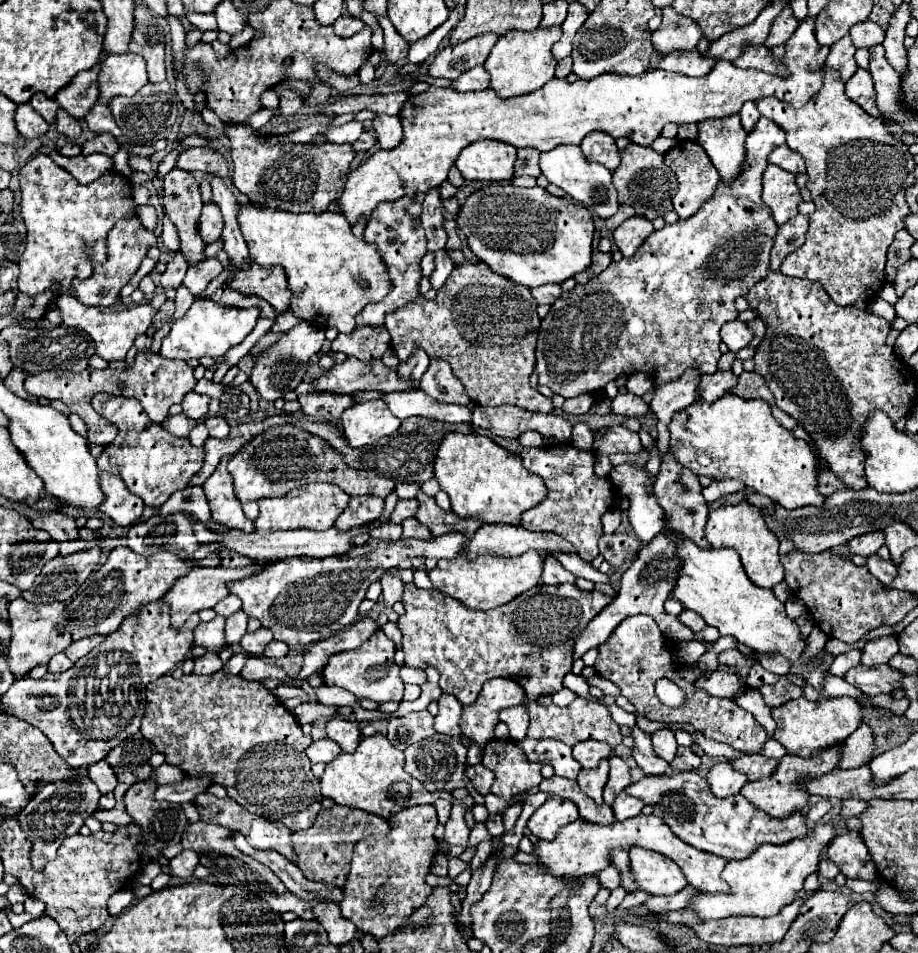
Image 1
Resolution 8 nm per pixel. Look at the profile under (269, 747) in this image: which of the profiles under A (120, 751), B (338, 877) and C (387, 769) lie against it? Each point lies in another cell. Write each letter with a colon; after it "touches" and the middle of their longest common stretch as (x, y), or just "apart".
A: touches (146, 739)
B: touches (312, 823)
C: touches (320, 788)

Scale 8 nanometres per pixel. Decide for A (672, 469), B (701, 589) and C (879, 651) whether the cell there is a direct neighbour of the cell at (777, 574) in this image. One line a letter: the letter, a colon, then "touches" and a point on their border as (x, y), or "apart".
A: touches (703, 531)
B: touches (742, 565)
C: apart

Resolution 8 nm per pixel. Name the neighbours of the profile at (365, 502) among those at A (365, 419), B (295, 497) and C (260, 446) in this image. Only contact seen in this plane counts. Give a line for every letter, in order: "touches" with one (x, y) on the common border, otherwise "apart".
A: apart
B: touches (341, 512)
C: touches (369, 495)

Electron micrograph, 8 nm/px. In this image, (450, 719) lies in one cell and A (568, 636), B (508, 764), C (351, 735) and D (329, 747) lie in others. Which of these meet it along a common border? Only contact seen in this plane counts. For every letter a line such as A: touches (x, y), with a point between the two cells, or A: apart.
A: touches (454, 696)
B: apart
C: apart
D: apart

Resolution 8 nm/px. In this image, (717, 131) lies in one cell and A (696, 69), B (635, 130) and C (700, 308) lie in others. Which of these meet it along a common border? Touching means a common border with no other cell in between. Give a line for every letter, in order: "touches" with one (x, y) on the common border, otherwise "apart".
A: apart
B: touches (717, 117)
C: touches (742, 165)

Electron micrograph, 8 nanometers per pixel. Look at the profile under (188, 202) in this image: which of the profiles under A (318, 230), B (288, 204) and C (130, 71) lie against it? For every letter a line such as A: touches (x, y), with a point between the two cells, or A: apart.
A: apart
B: apart
C: apart

